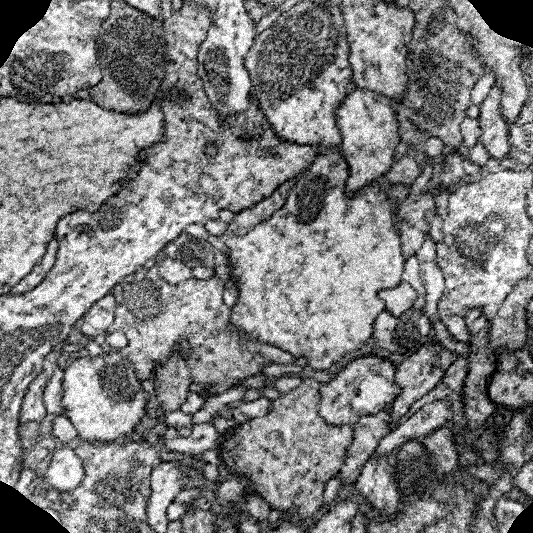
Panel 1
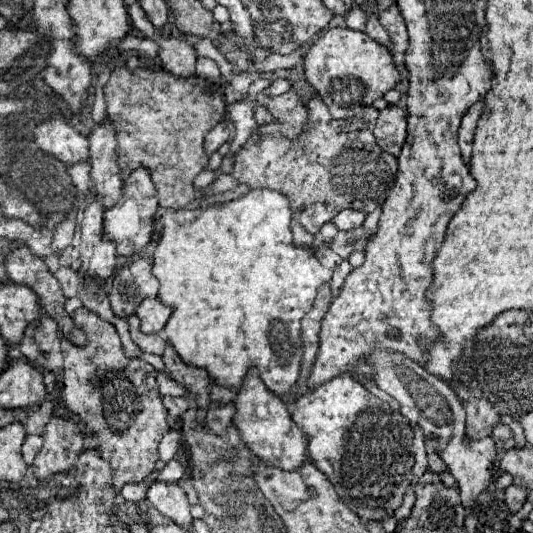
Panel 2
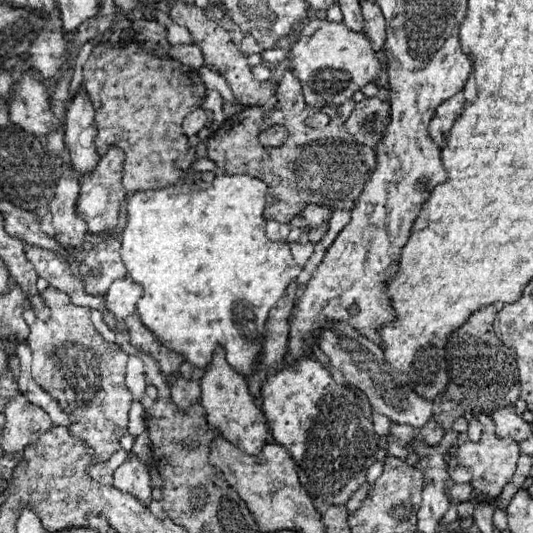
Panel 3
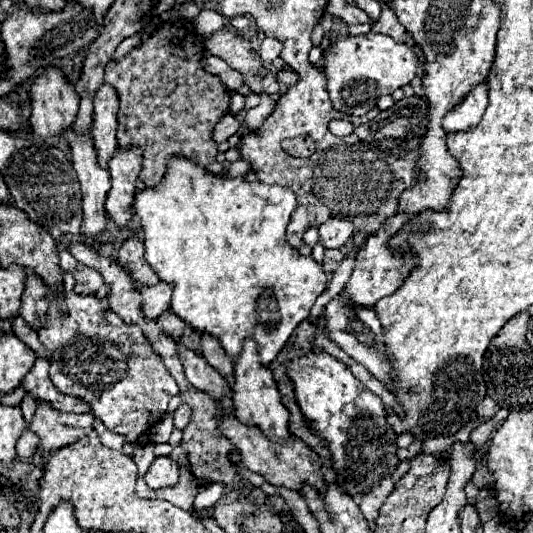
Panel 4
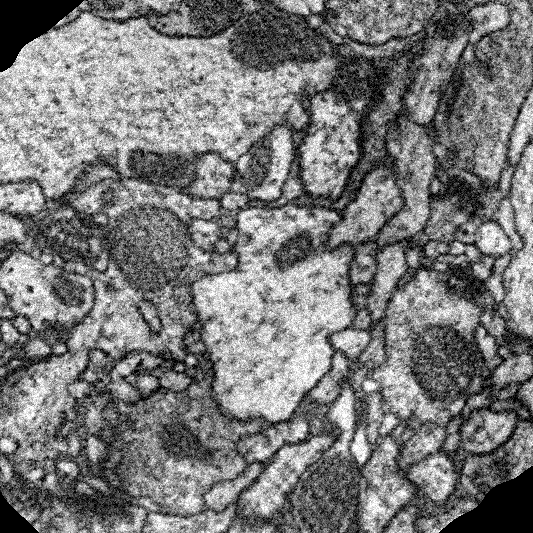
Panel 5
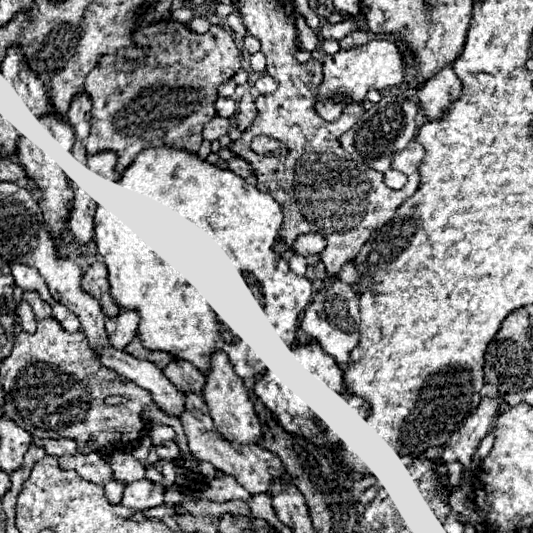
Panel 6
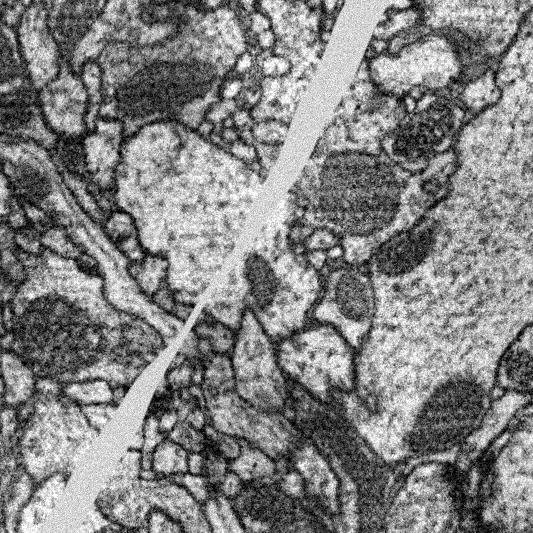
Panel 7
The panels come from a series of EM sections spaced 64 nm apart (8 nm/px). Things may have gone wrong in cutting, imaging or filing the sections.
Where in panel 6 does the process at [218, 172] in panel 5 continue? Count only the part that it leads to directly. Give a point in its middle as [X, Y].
[350, 275]

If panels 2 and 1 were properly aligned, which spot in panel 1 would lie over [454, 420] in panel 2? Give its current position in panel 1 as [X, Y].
[210, 45]

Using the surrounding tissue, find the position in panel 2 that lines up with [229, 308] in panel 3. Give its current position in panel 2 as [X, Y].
[259, 320]

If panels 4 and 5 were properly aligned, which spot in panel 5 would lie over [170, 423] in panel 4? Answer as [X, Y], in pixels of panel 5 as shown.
[450, 256]

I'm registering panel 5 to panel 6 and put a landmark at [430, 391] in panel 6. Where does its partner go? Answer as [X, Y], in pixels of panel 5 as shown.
[272, 59]

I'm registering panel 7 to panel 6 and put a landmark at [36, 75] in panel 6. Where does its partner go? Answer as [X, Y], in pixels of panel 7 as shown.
[52, 47]

